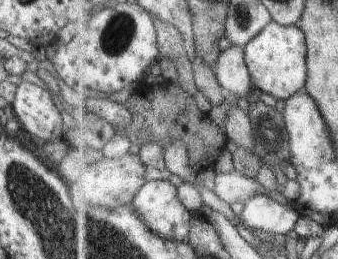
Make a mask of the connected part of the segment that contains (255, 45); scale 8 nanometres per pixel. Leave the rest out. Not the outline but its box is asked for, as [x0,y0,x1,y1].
[246,22,309,105]

